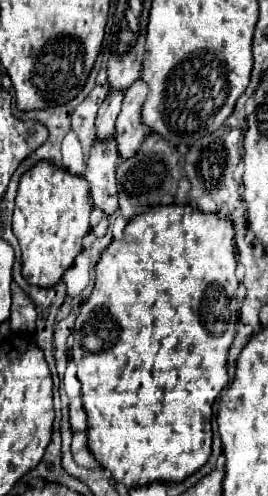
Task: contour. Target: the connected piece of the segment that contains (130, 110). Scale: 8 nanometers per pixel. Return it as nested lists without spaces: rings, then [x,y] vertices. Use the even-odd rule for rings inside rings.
[[[138,79],[124,93],[122,111],[116,121],[116,143],[118,143],[118,155],[122,159],[130,159],[132,155],[136,155],[142,141],[146,139],[146,127],[140,119],[140,107],[146,99],[146,91],[148,87],[144,85],[144,81]]]

